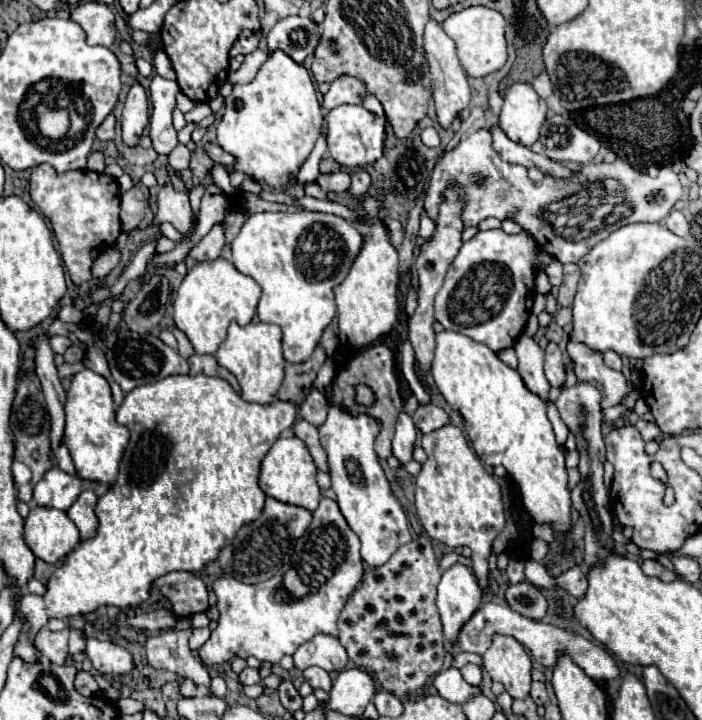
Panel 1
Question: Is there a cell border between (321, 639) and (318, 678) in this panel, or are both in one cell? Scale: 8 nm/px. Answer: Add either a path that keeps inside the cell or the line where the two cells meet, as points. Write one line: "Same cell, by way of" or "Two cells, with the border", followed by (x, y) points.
Two cells, with the border (302, 671), (312, 668), (313, 666), (318, 666), (319, 668), (322, 668), (323, 670), (326, 670), (328, 673), (333, 675)

